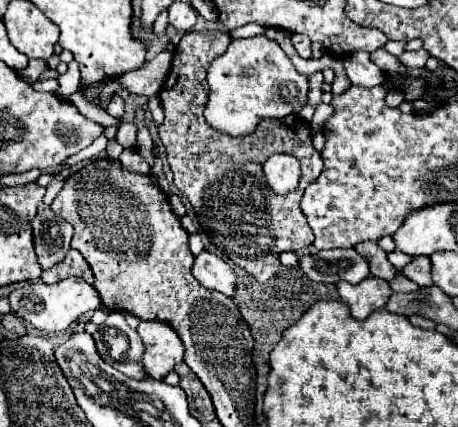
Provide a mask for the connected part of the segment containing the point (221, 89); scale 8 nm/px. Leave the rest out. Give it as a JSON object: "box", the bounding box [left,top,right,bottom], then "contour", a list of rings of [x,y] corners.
{"box":[204,35,306,137],"contour":[[[264,35],[234,39],[226,53],[210,63],[206,79],[210,95],[204,117],[210,127],[232,137],[254,133],[262,119],[280,119],[290,113],[300,113],[306,105],[306,77],[294,69],[280,45]]]}

